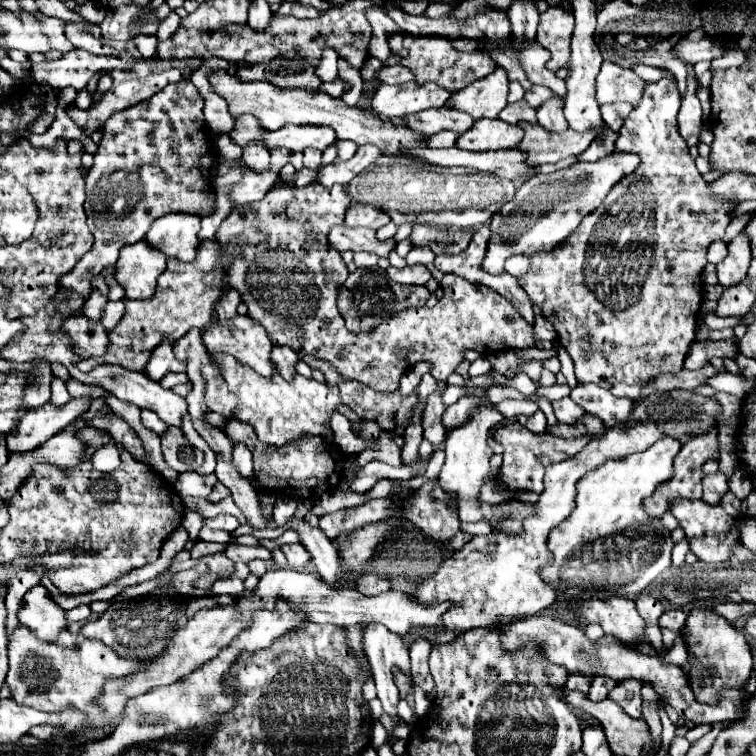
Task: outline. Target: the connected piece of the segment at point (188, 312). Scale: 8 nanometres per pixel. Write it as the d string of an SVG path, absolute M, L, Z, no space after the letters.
M203 240L197 258L189 264L167 260L165 272L157 280L157 290L149 300L125 298L127 312L121 322L109 332L109 348L101 362L119 364L129 370L143 370L155 346L165 338L169 342L181 338L191 328L205 328L213 320L213 306L223 296L225 276L229 266L229 252L215 240Z

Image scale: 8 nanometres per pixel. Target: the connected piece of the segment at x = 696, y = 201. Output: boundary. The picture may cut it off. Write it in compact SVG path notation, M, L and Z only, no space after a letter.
M667 72L663 80L645 86L643 98L633 108L633 112L629 114L625 124L621 126L619 138L615 140L615 150L613 150L615 154L637 154L641 158L641 164L637 166L637 170L633 174L621 178L621 182L617 182L617 186L613 186L613 190L605 198L605 202L597 210L593 210L579 224L579 228L569 238L565 238L565 242L561 242L561 246L553 248L547 254L533 254L531 256L531 270L519 278L521 288L529 294L533 304L539 304L543 316L553 324L553 328L557 332L557 342L571 356L571 360L575 364L577 382L581 382L581 384L593 382L593 384L609 390L615 396L625 396L625 398L631 398L631 400L639 398L641 386L645 386L645 382L653 382L661 374L679 372L683 368L683 358L685 358L685 354L689 350L689 344L695 340L697 312L699 312L699 306L703 302L703 296L701 296L701 274L703 274L703 268L707 264L707 248L709 248L711 242L715 242L715 240L725 236L725 228L727 228L727 224L731 220L729 212L737 206L735 202L715 200L709 194L707 182L697 172L695 160L689 156L689 146L685 144L685 140L679 134L679 126L677 126L679 108L681 108L681 100L679 100L679 92L677 92L677 82L673 80L671 72Z

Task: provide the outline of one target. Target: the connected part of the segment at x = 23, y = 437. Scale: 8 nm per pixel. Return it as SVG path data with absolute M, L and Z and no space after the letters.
M73 398L69 404L59 408L49 402L27 412L23 420L17 424L17 428L7 434L7 450L27 452L41 446L69 422L79 418L89 408L89 402L89 398Z

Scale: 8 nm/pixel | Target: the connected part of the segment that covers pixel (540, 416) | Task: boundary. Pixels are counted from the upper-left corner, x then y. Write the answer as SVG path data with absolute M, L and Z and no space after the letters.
M537 410L533 416L519 416L517 418L517 422L521 424L521 426L525 426L525 428L529 428L531 432L535 432L535 434L541 434L541 432L545 432L547 430L547 422L545 422L545 414L541 412L541 410Z

